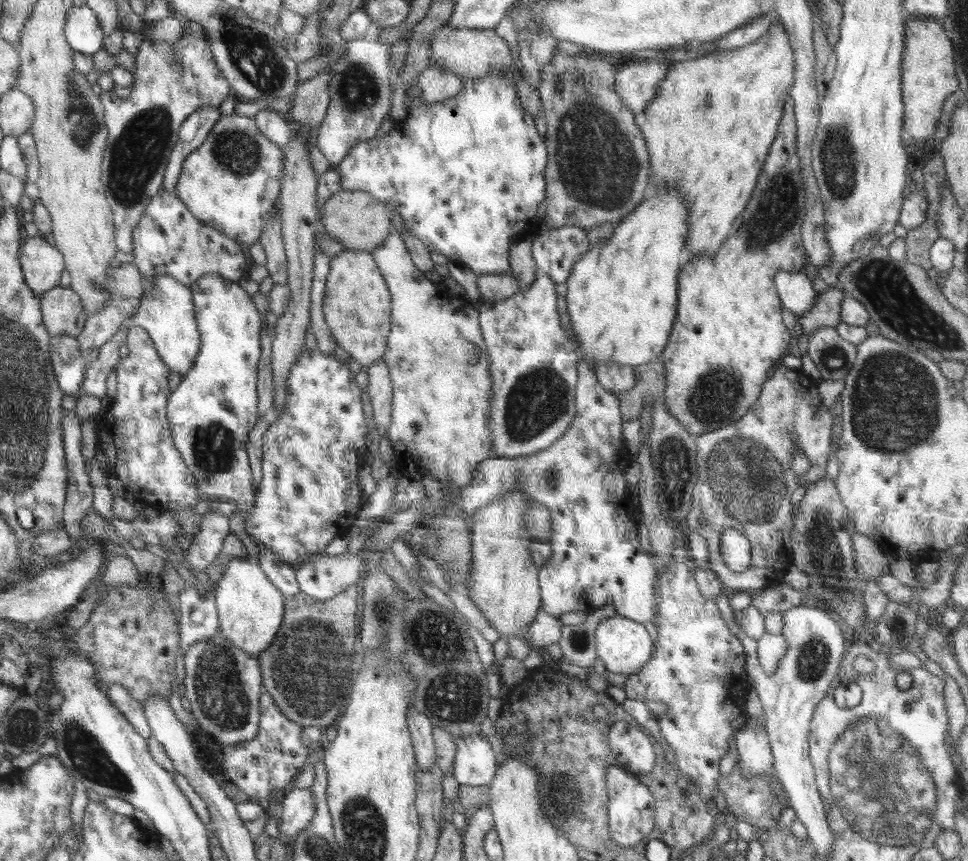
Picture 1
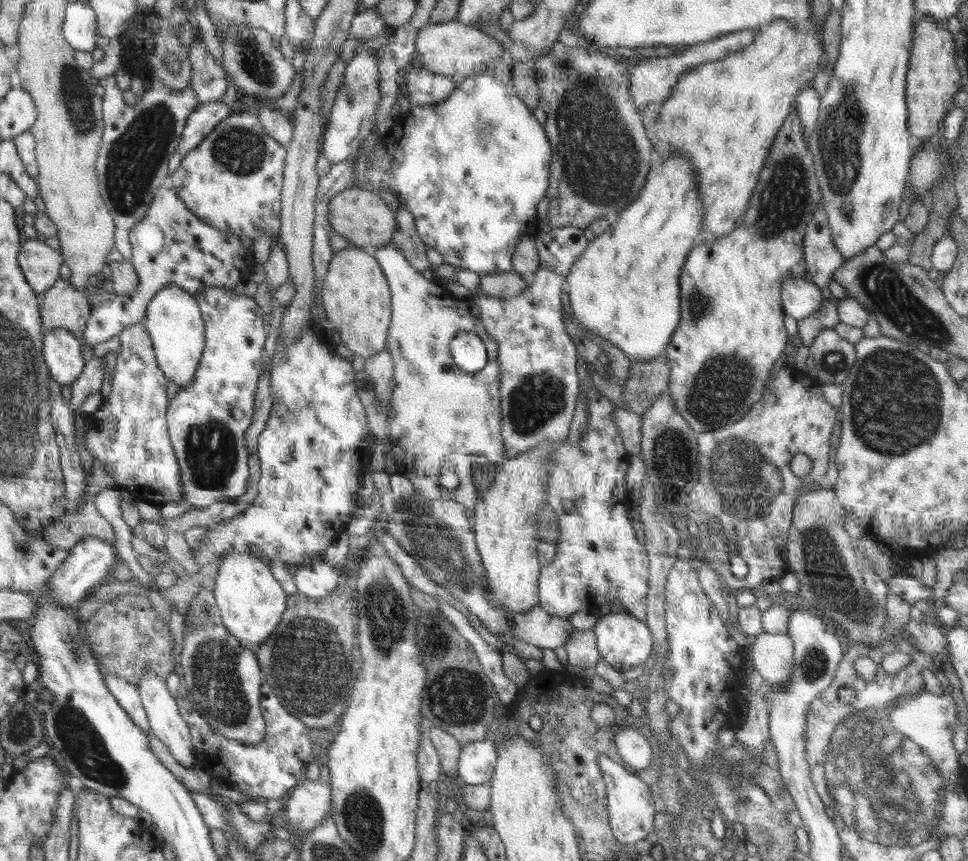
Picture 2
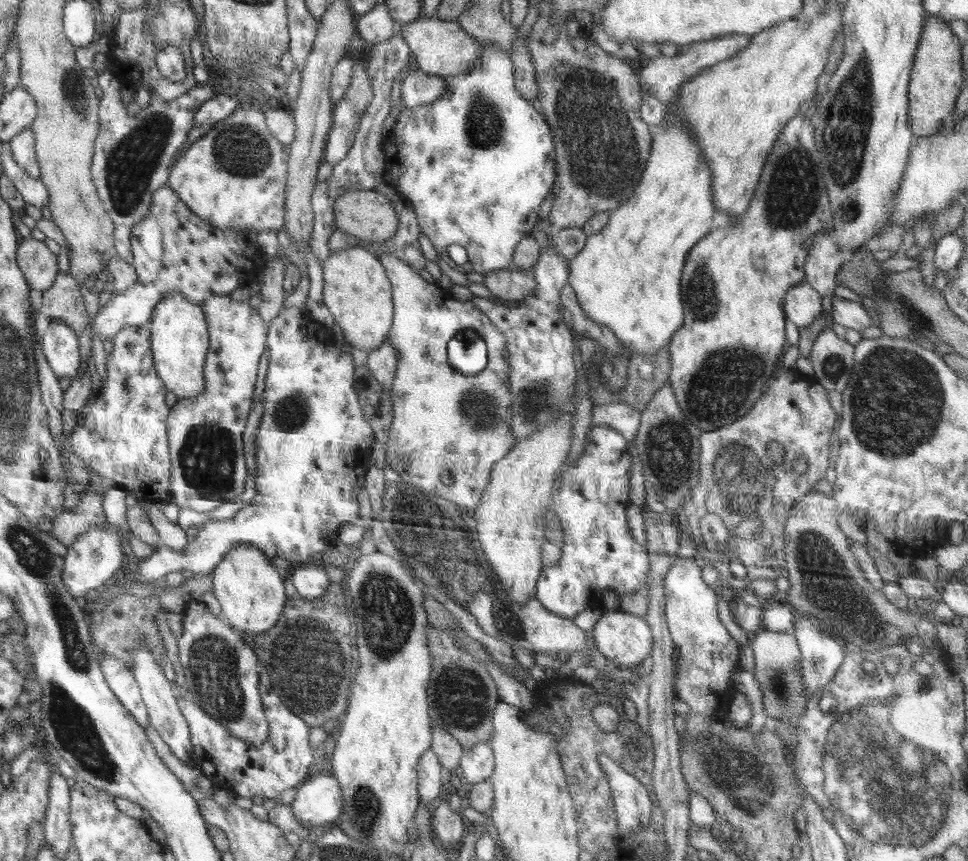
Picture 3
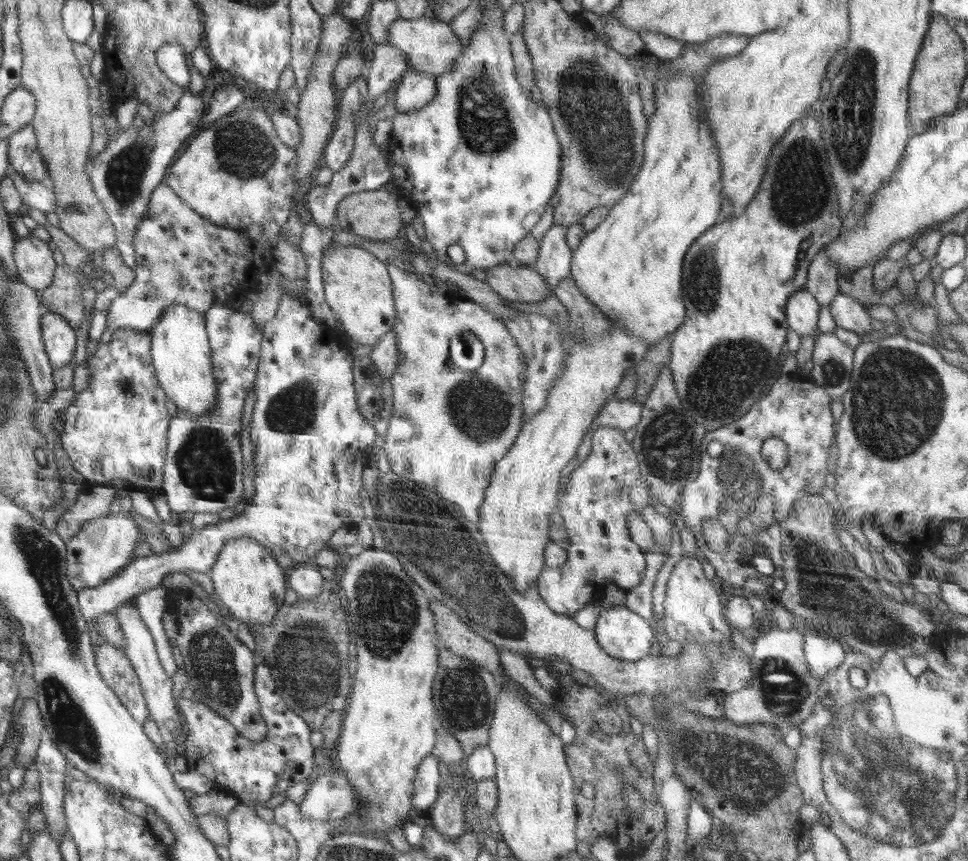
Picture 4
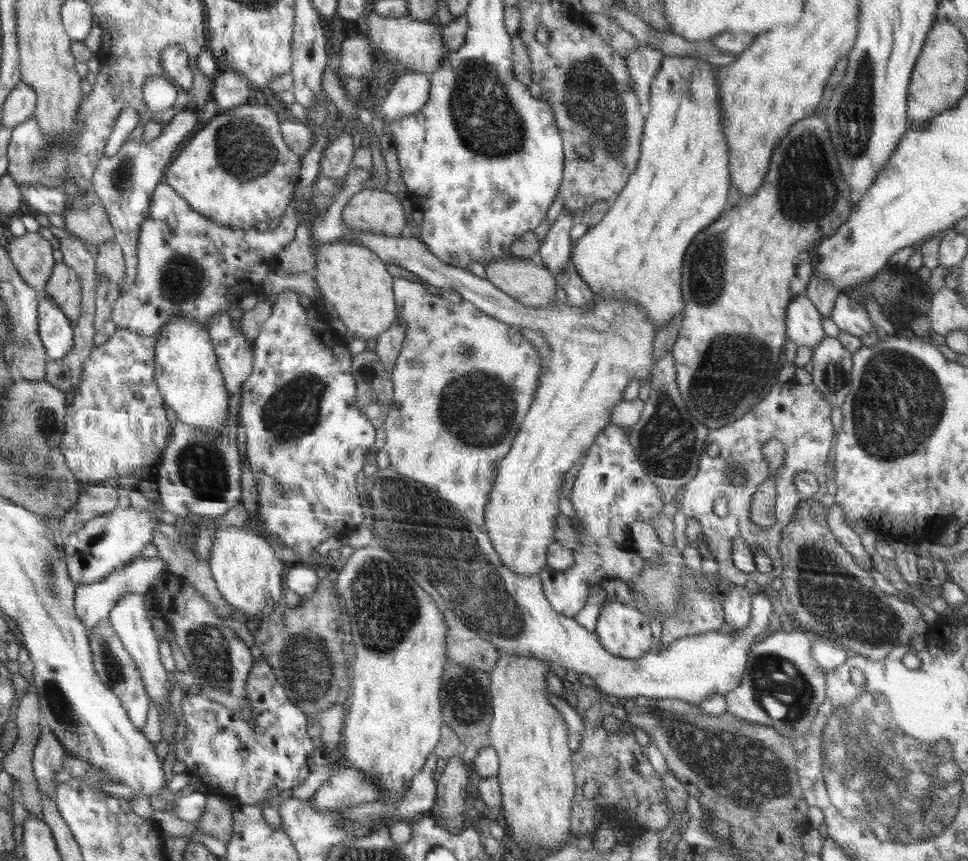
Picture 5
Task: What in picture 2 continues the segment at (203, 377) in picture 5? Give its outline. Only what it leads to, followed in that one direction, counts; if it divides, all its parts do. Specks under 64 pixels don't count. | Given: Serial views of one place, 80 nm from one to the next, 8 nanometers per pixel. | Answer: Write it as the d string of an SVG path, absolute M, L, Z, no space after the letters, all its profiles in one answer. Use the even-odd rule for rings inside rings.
M177 284L163 286L147 306L143 324L150 332L160 369L183 389L194 380L205 347L204 321L195 297Z

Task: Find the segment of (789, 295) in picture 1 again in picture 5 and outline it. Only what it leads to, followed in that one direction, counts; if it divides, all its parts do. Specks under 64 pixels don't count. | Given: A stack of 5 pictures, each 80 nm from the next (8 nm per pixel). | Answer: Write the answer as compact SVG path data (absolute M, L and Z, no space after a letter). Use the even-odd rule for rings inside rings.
M806 294L794 297L787 308L787 328L784 338L789 338L797 346L816 348L826 336L821 314Z

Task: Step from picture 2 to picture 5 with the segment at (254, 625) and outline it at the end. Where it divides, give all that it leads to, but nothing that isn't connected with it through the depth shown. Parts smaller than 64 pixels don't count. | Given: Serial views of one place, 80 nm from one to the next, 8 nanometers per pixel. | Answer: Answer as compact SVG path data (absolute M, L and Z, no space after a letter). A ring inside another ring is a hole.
M217 526L208 562L217 592L228 605L241 610L250 619L269 616L274 604L282 598L284 564L274 556L268 540L246 527Z

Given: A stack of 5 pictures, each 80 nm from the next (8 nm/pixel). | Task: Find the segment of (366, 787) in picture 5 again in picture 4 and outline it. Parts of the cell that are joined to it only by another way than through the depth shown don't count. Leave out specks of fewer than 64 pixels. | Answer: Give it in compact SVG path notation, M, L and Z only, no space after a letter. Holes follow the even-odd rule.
M338 770L336 774L324 774L318 780L314 777L299 806L305 818L336 820L356 810L358 798L345 774Z

